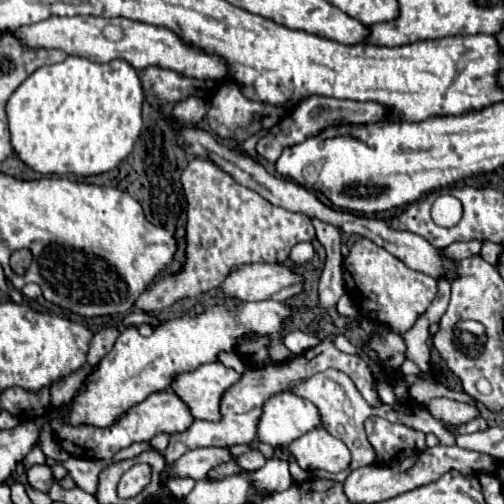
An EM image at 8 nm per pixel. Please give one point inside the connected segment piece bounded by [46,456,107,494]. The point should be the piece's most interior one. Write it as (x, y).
(84, 472)

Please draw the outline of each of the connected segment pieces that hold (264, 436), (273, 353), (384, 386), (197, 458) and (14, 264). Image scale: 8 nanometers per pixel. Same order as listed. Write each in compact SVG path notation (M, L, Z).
M291 392L273 396L263 406L263 416L259 422L257 440L267 444L287 446L299 436L321 426L321 414L317 406Z
M273 342L271 348L269 348L269 358L271 362L281 362L281 360L289 360L293 356L293 352L289 352L281 342Z
M385 380L385 382L377 382L375 388L377 388L377 392L379 392L379 398L381 398L385 404L395 404L395 402L397 402L397 396L395 396L395 392L393 392L393 386L391 386L387 380Z
M195 448L187 454L183 454L175 466L173 472L177 476L189 476L193 480L207 478L211 468L217 468L219 464L235 460L229 448Z
M27 250L15 252L15 254L11 256L11 268L13 268L13 272L19 274L19 276L23 276L23 274L27 272L31 260L33 260L33 258L31 258L31 252L27 252Z

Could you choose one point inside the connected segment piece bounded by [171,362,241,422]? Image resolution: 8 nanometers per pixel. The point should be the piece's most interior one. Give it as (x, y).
(202, 390)

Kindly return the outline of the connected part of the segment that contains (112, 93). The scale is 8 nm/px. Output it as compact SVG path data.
M69 56L67 60L35 70L9 98L7 118L11 130L11 146L19 160L39 172L57 176L97 176L115 170L133 150L135 140L143 128L141 120L143 90L137 70L125 60L113 60L107 64L95 64L81 56Z

